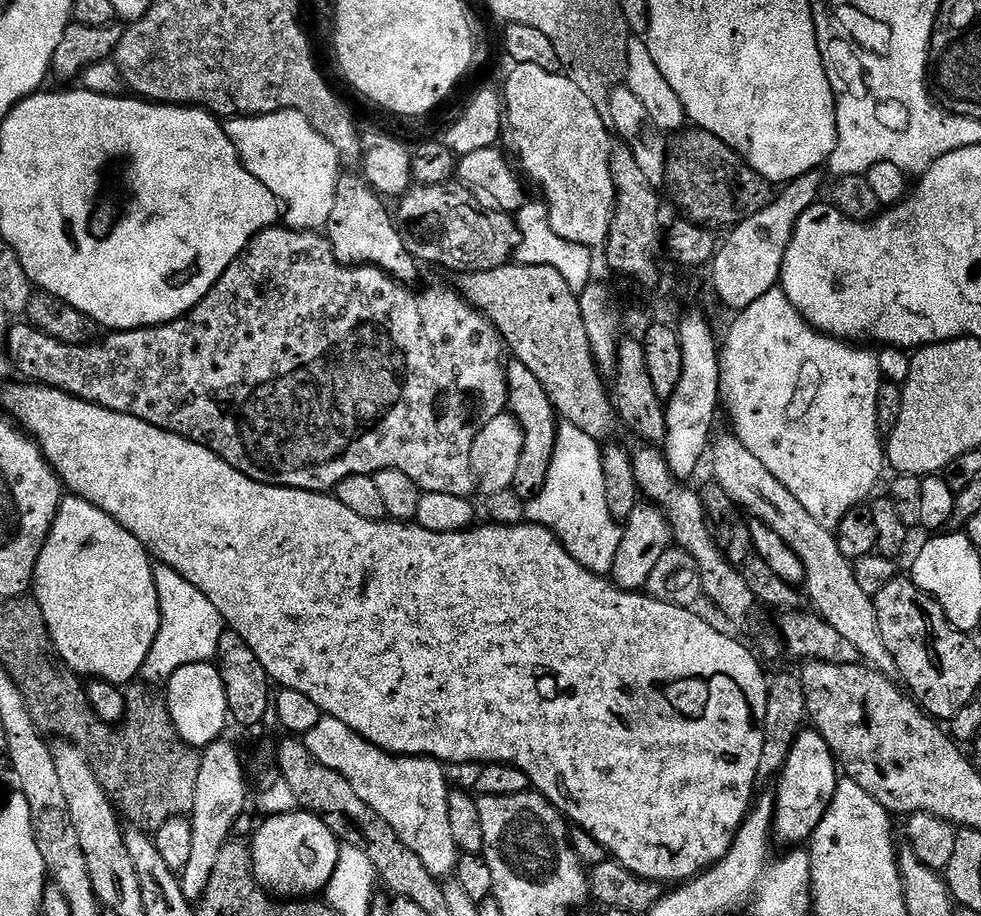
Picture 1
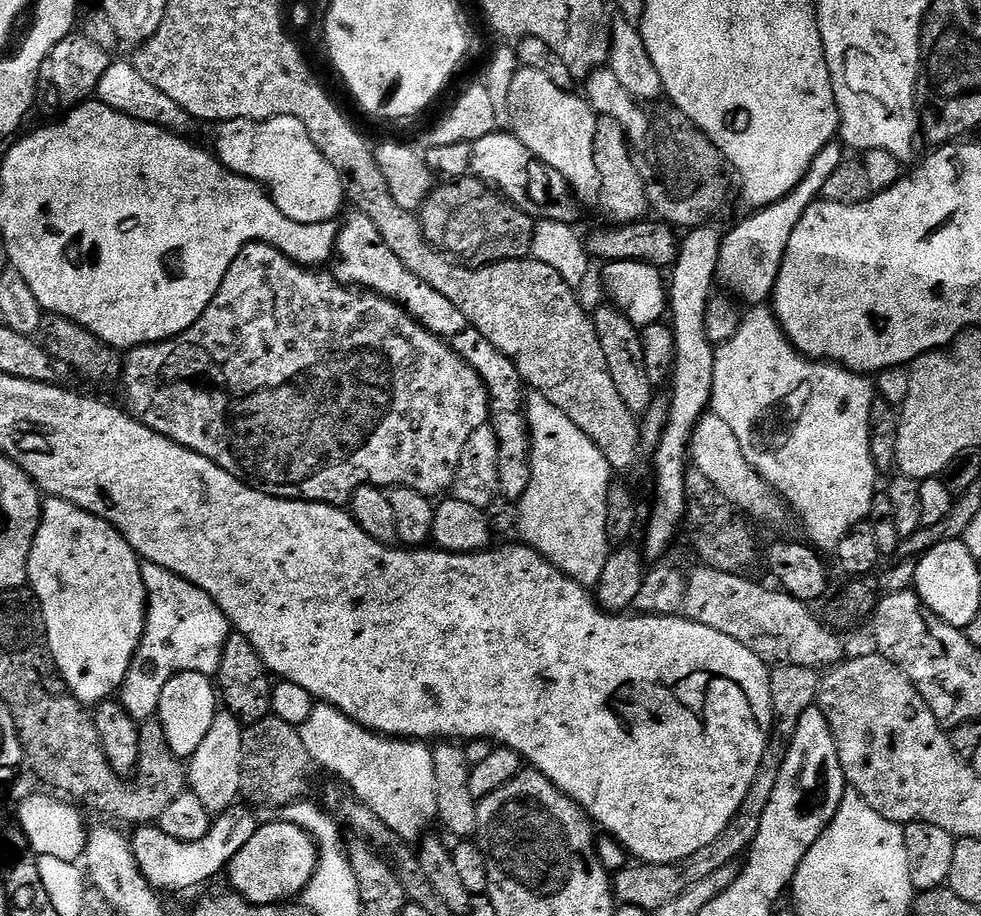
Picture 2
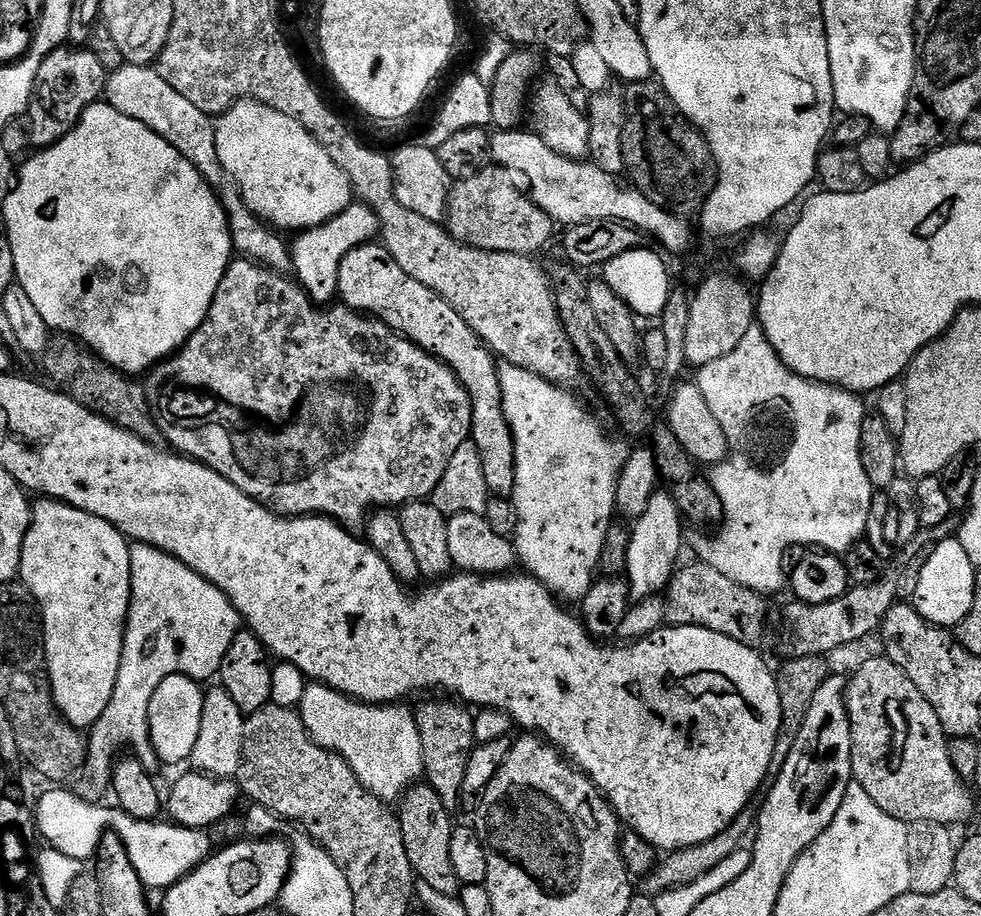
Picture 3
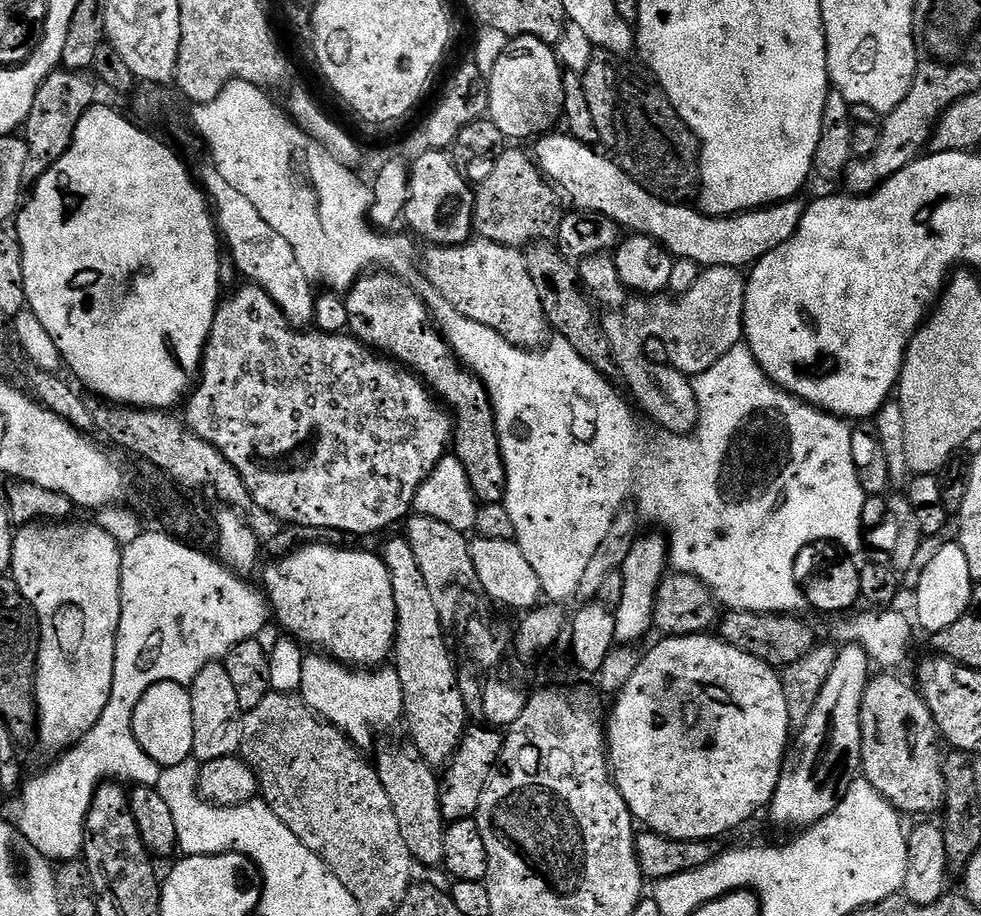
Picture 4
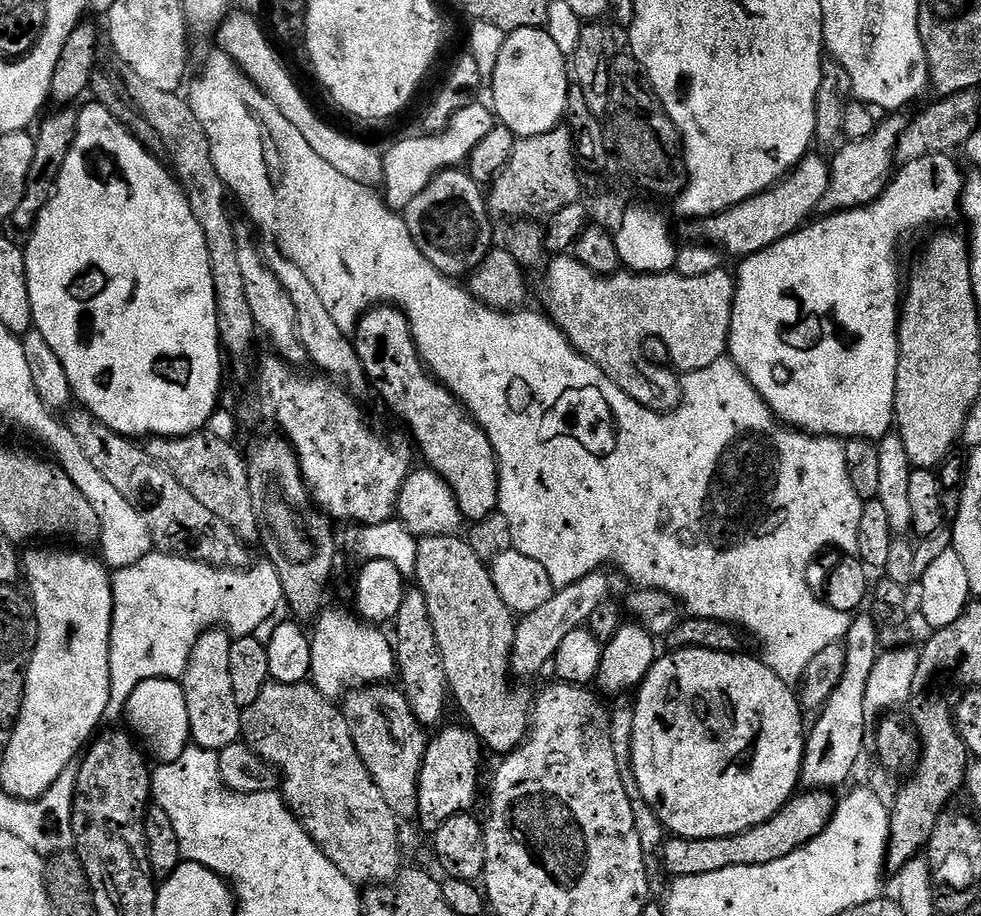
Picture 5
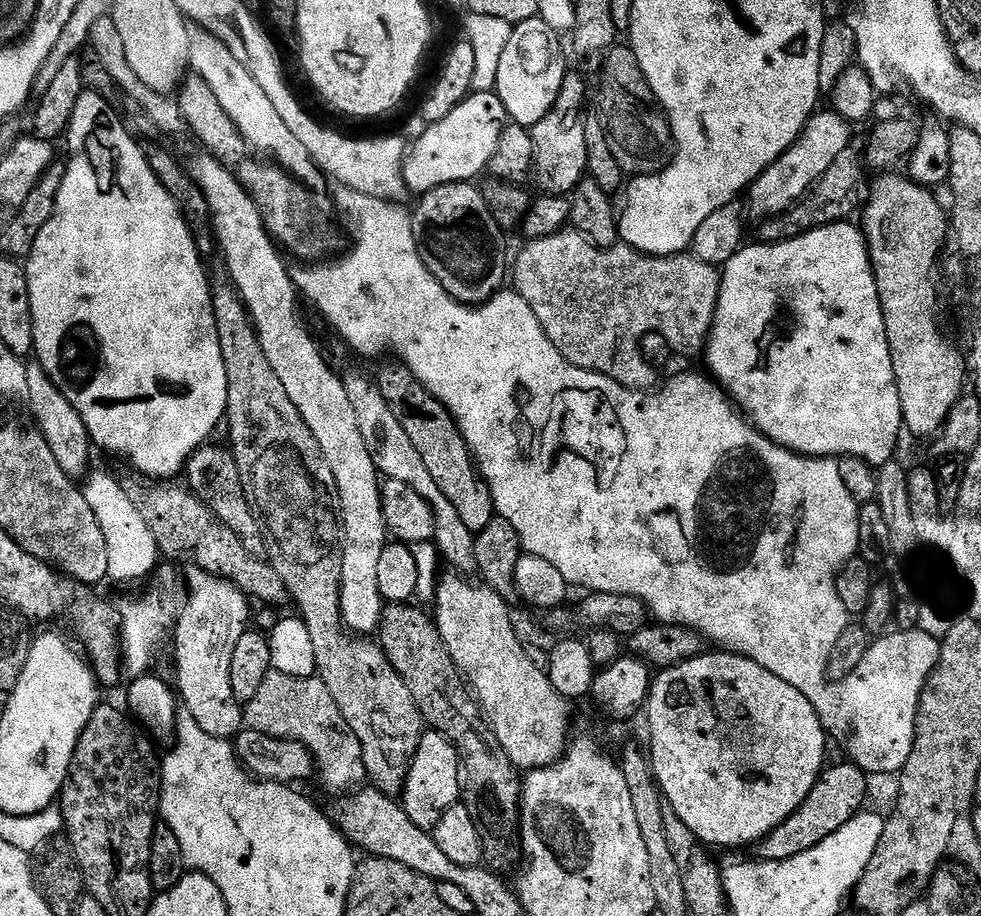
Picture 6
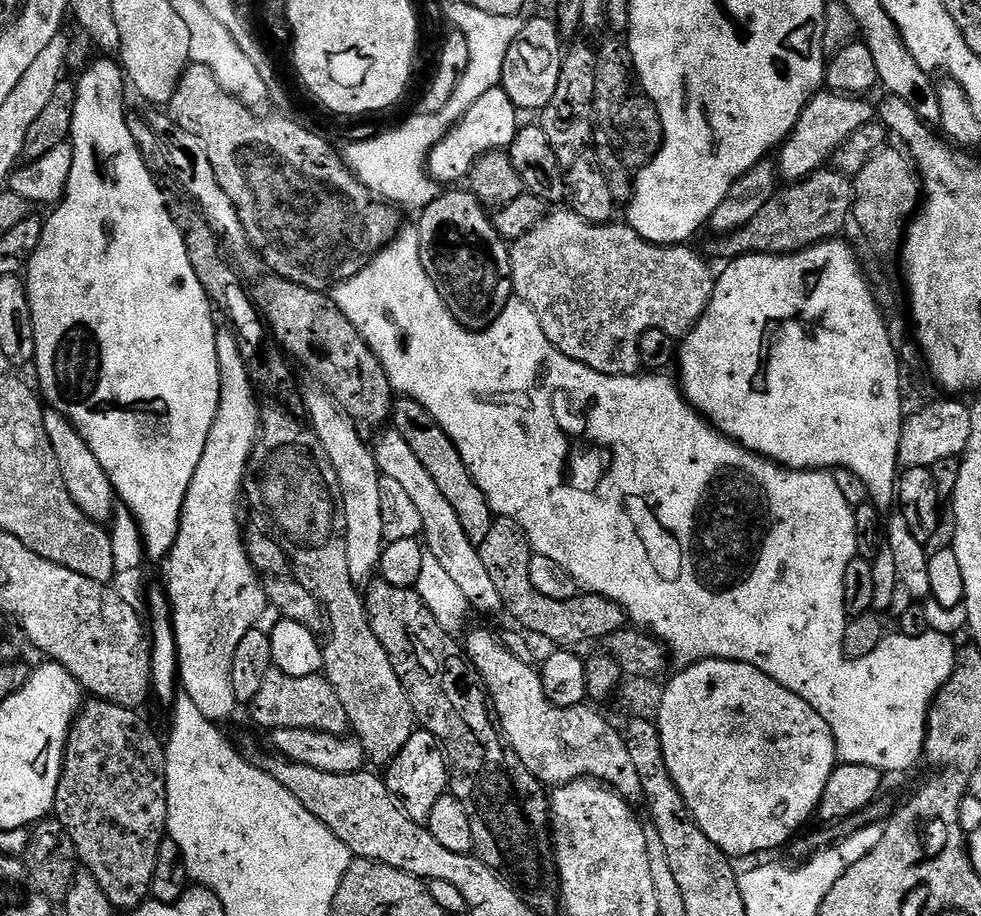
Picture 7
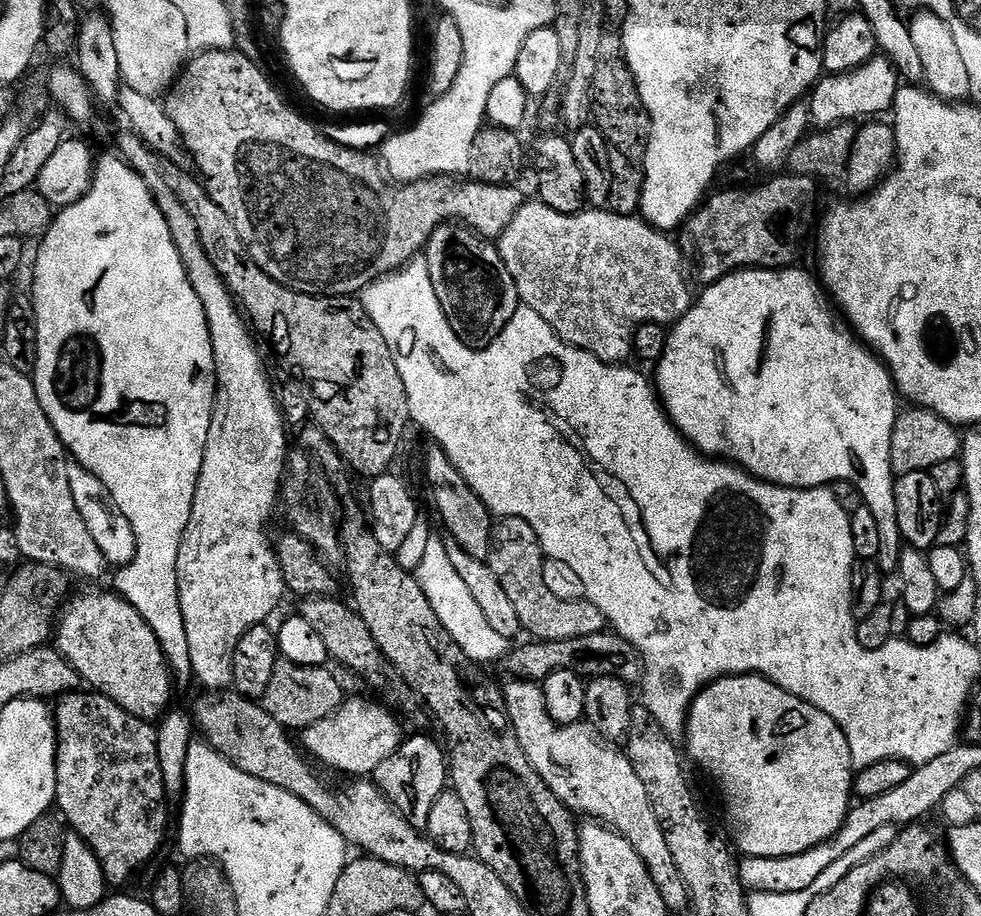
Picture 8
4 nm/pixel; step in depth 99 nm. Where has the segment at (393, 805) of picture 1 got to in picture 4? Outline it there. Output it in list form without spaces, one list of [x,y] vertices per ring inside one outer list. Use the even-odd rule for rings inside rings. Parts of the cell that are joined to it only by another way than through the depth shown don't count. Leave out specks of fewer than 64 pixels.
[[[308,654],[302,662],[302,682],[298,693],[320,719],[345,732],[361,750],[368,750],[372,735],[383,728],[392,728],[405,719],[402,682],[398,682],[395,667],[379,670],[357,670],[345,666],[327,654]],[[381,671],[381,672],[380,672]]]

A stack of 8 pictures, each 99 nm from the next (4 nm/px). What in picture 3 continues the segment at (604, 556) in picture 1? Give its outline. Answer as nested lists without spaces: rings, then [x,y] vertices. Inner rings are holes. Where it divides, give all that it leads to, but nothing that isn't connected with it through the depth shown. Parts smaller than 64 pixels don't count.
[[[501,363],[499,369],[500,381],[502,382],[502,404],[506,410],[506,422],[510,426],[512,437],[514,438],[514,462],[516,463],[516,469],[514,470],[514,490],[510,499],[513,506],[516,507],[516,513],[518,514],[518,526],[516,527],[514,537],[516,555],[522,568],[524,564],[523,571],[538,582],[542,582],[542,586],[549,588],[553,596],[564,602],[569,602],[568,600],[579,602],[592,589],[594,577],[597,575],[600,566],[600,555],[604,549],[604,539],[608,533],[608,525],[610,523],[608,510],[610,514],[610,505],[615,498],[616,480],[620,469],[624,465],[626,449],[624,450],[618,441],[611,440],[604,433],[604,428],[596,421],[595,414],[590,409],[584,408],[583,402],[578,397],[571,396],[568,393],[571,391],[567,387],[552,384],[546,378],[542,378],[530,370],[522,370],[513,364]]]

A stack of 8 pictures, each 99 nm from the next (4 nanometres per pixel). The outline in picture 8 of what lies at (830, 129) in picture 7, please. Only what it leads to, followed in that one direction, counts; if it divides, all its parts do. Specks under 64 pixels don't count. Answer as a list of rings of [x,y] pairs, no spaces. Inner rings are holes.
[[[877,54],[858,66],[853,72],[834,72],[821,75],[807,101],[811,112],[811,123],[817,129],[832,128],[845,122],[860,122],[865,118],[880,118],[883,112],[893,111],[898,100],[898,73],[887,56]]]

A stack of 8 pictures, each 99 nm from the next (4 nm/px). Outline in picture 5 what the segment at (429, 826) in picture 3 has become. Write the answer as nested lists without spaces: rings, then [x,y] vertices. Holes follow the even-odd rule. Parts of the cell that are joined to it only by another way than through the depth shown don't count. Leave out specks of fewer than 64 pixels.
[[[373,684],[360,686],[349,691],[342,700],[342,711],[346,722],[350,726],[350,738],[354,738],[354,746],[366,766],[370,770],[370,778],[378,790],[382,790],[382,798],[386,798],[386,806],[394,810],[394,814],[401,821],[415,821],[420,810],[420,771],[424,755],[428,749],[429,737],[423,724],[416,720],[410,702],[404,697],[399,687]]]

